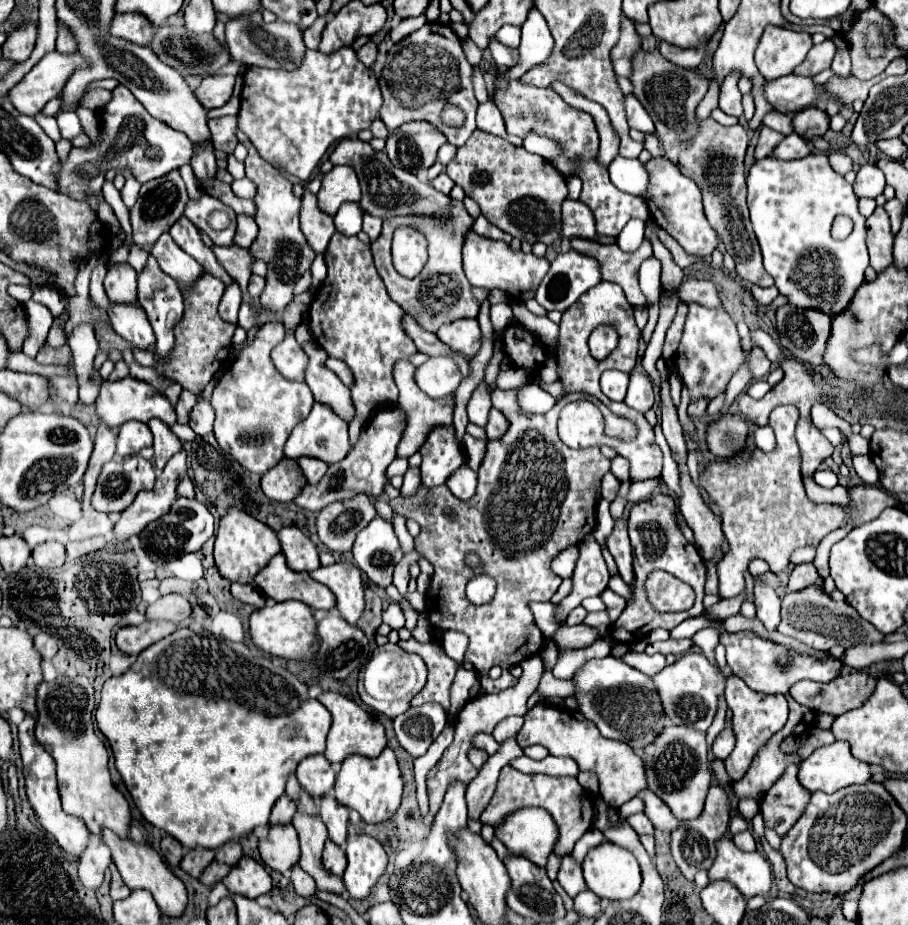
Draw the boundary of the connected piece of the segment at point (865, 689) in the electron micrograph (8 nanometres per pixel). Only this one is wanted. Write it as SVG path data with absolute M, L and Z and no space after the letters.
M864 670L852 674L840 674L832 682L812 682L804 680L790 688L790 694L802 706L812 708L814 712L828 712L840 716L848 710L860 708L874 692L876 678Z

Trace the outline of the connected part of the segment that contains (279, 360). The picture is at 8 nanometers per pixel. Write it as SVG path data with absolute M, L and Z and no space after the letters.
M285 328L284 342L280 342L272 350L272 362L278 368L278 372L290 380L290 382L306 382L306 366L308 366L308 356L302 350L302 346L296 342L296 329Z

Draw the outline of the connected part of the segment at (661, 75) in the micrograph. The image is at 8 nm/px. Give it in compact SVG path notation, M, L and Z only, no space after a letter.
M658 48L654 52L640 50L632 64L634 72L630 82L634 84L634 96L652 116L656 124L656 136L664 144L666 156L678 164L680 172L692 178L702 190L704 214L720 240L726 244L726 252L732 254L736 262L736 274L750 284L774 286L774 278L762 266L760 246L748 218L744 176L744 154L748 146L746 130L740 124L726 128L714 120L698 122L696 106L704 98L710 80L686 68L676 68L676 64L660 56Z

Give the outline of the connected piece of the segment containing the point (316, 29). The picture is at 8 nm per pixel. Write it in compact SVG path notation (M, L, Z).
M318 16L316 22L304 30L304 42L306 42L306 48L310 48L310 50L316 50L316 48L318 48L324 26L326 26L326 18L324 18L324 16Z

